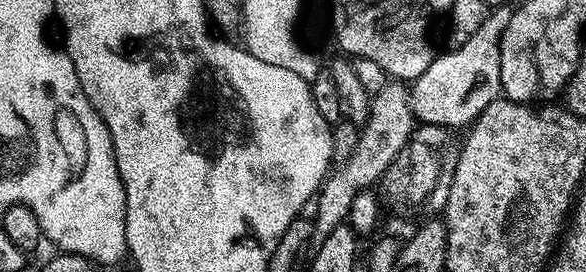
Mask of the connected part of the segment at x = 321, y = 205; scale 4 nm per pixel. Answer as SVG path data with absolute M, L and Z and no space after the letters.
M386 81L372 96L369 104L369 117L360 128L361 136L358 137L357 144L354 145L353 152L349 155L349 160L342 165L341 171L334 170L326 175L320 191L315 196L317 216L312 216L311 219L311 231L314 236L323 237L327 233L331 233L331 229L342 226L348 220L351 201L355 201L355 197L361 191L372 188L374 186L372 183L380 184L382 182L385 170L388 169L391 161L414 138L413 127L415 128L415 120L413 110L409 105L409 87L401 81Z

